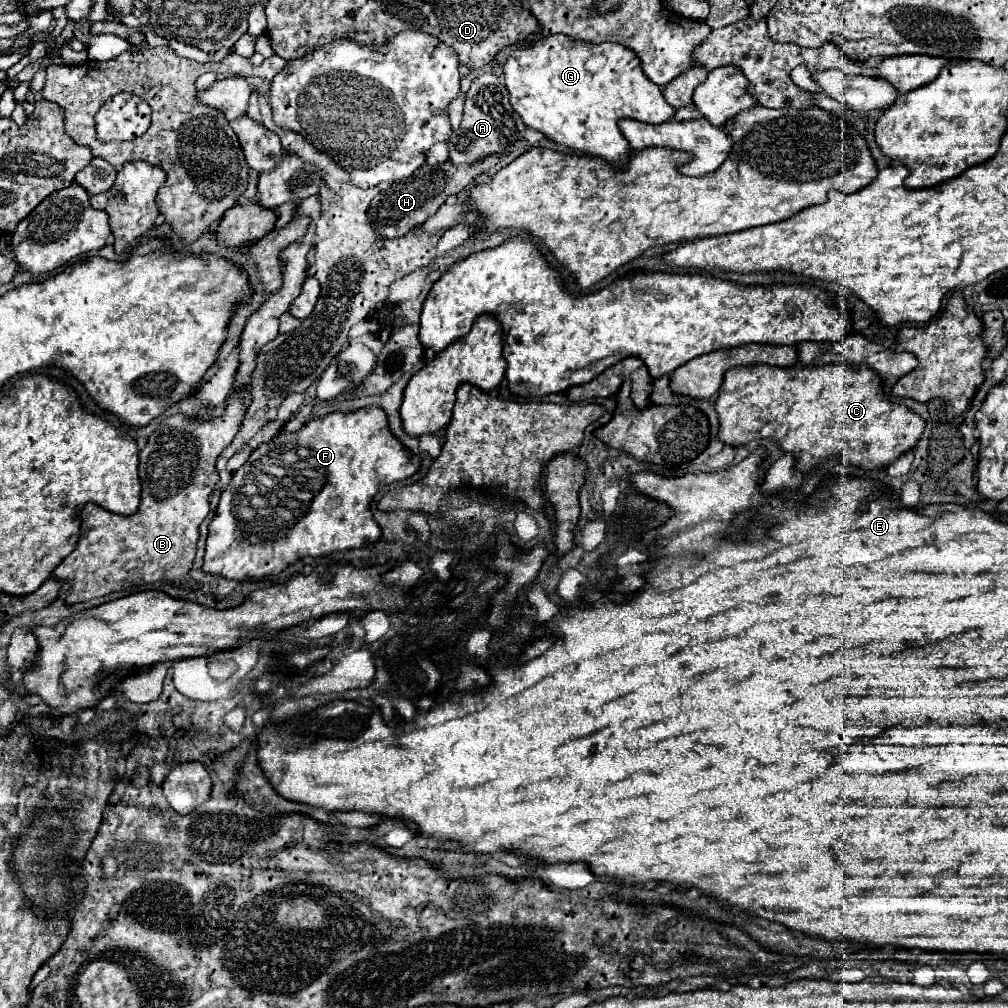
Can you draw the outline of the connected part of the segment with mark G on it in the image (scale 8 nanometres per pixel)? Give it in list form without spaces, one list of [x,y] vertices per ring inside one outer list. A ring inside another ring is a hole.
[[[544,36],[524,50],[516,50],[504,64],[504,84],[510,92],[510,104],[520,114],[528,128],[542,132],[556,144],[568,146],[574,152],[586,156],[600,156],[616,166],[626,166],[630,160],[630,146],[622,136],[618,122],[622,118],[644,120],[648,124],[668,122],[674,116],[674,108],[664,100],[660,86],[648,80],[634,60],[634,52],[620,44],[588,44],[582,40],[568,40],[568,36]]]

